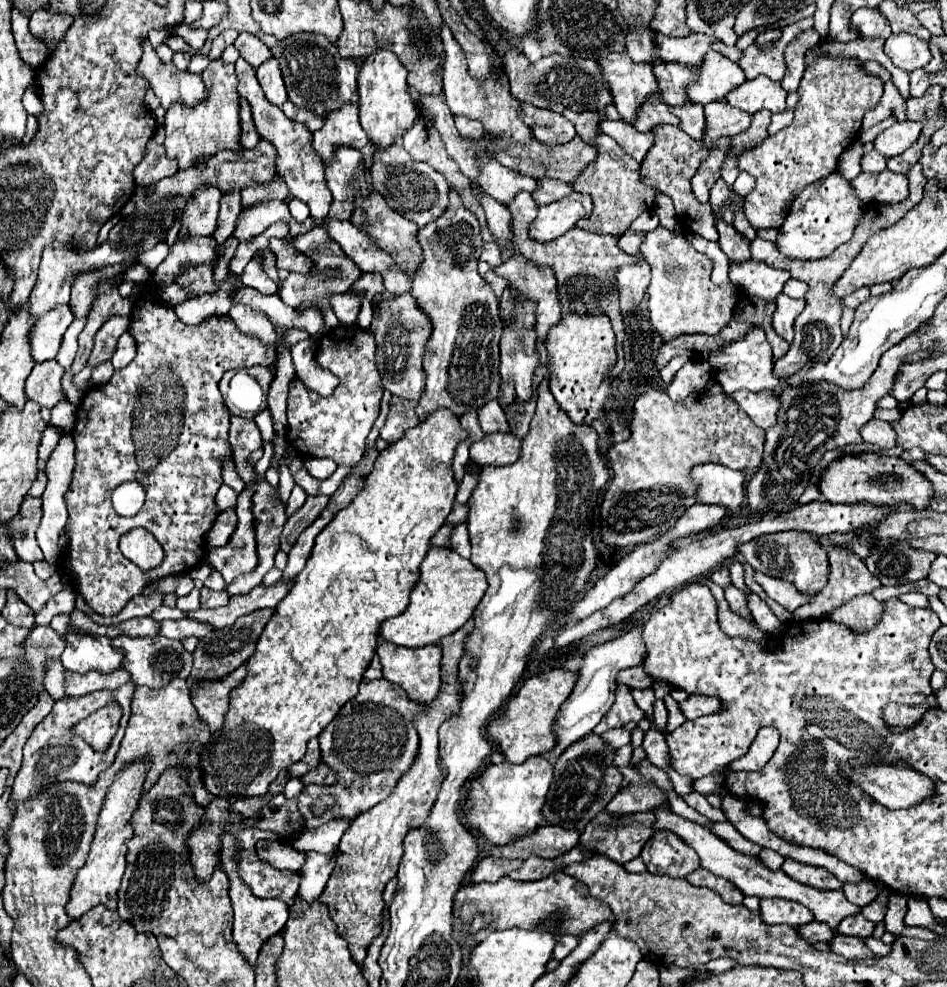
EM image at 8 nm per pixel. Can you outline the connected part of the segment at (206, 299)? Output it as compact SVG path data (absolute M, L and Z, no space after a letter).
M239 276L232 277L224 282L214 294L189 299L185 303L177 305L174 312L185 324L200 324L202 320L211 315L227 314L232 306L232 294L242 286L243 283Z

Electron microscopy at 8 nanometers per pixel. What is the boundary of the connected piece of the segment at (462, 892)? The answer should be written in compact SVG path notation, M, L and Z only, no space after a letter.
M554 872L548 878L536 880L536 882L516 882L508 876L500 878L494 884L482 882L482 884L468 884L462 886L454 896L454 918L468 924L474 916L490 916L492 922L482 932L494 932L494 930L508 930L508 928L534 928L536 922L542 922L550 914L562 914L560 934L574 934L582 936L582 932L590 930L592 926L608 920L614 922L614 914L608 908L608 904L596 900L590 896L588 886L584 882L578 882L576 878Z

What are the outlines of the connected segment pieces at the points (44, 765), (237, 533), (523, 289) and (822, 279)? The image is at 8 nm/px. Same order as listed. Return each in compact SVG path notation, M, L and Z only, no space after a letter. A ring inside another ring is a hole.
M128 682L128 684L120 686L120 688L114 690L114 692L110 692L110 690L98 690L98 692L80 696L80 698L64 696L64 698L56 700L52 712L32 730L32 734L30 734L28 740L26 740L22 768L18 770L18 774L16 774L16 778L14 778L14 786L12 786L12 794L10 794L10 800L8 800L8 808L14 810L12 806L14 806L16 802L36 798L38 794L42 794L42 790L46 790L46 786L50 786L50 784L54 784L54 782L68 782L68 780L70 780L70 782L80 782L80 784L92 786L92 784L98 780L98 774L104 772L104 770L114 762L114 756L116 756L116 752L118 752L120 740L122 740L124 730L126 730L126 722L128 722L128 718L130 718L132 692L134 692L134 684ZM110 702L116 702L116 704L122 708L122 720L120 720L118 734L114 736L114 742L112 742L112 746L110 746L106 752L98 754L98 752L94 752L84 740L74 740L74 738L70 738L68 728L70 728L72 724L80 722L82 718L90 716L92 712L100 710L102 706L106 706L106 704L110 704Z
M246 494L238 496L236 514L238 514L238 526L230 536L228 544L220 548L208 548L206 552L206 560L214 570L218 570L224 576L226 584L230 584L236 576L250 572L258 562L250 498Z
M514 254L508 260L504 260L502 264L498 264L494 268L494 272L498 276L510 280L510 290L512 290L514 296L526 296L528 300L532 300L536 304L536 326L534 326L534 330L538 334L538 350L540 350L544 340L546 340L546 336L548 336L548 330L562 320L560 306L558 306L558 300L556 300L554 272L550 268L544 268L544 266L538 266L538 264L530 262L528 258L522 258L520 254Z
M916 164L908 174L908 180L910 180L910 196L908 200L904 200L900 206L884 206L884 204L870 204L870 208L866 208L866 214L864 218L860 220L860 224L856 226L856 234L852 236L850 242L838 246L830 256L826 258L818 258L818 260L796 260L796 258L786 258L778 248L776 244L772 242L766 242L766 240L760 240L756 238L752 244L750 244L750 250L752 250L752 258L754 260L760 260L772 268L780 268L780 270L788 270L792 274L792 278L798 278L802 282L806 282L810 286L808 294L806 294L806 308L804 312L796 318L796 324L794 324L794 340L792 340L792 346L788 350L788 354L780 360L774 362L774 376L782 382L786 382L790 376L796 374L796 370L802 370L806 366L814 366L818 362L828 362L830 356L834 354L834 350L840 346L842 342L842 330L840 330L840 318L842 318L842 310L844 310L844 304L840 298L834 298L832 294L832 288L834 288L834 282L850 268L850 264L854 262L854 258L858 256L858 252L862 250L862 246L866 244L866 240L874 234L878 234L878 230L886 230L886 226L892 226L894 222L898 222L898 218L904 218L904 214L908 214L920 200L922 200L922 194L924 194L924 186L926 186L926 176L922 174L922 166Z

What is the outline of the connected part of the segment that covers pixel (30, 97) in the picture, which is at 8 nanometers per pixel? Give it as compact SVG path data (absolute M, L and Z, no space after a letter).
M32 86L24 92L22 102L24 102L24 108L26 108L26 112L28 112L28 114L38 116L38 114L42 114L42 112L44 112L44 104L42 104L42 100L34 94L34 88L32 88Z

